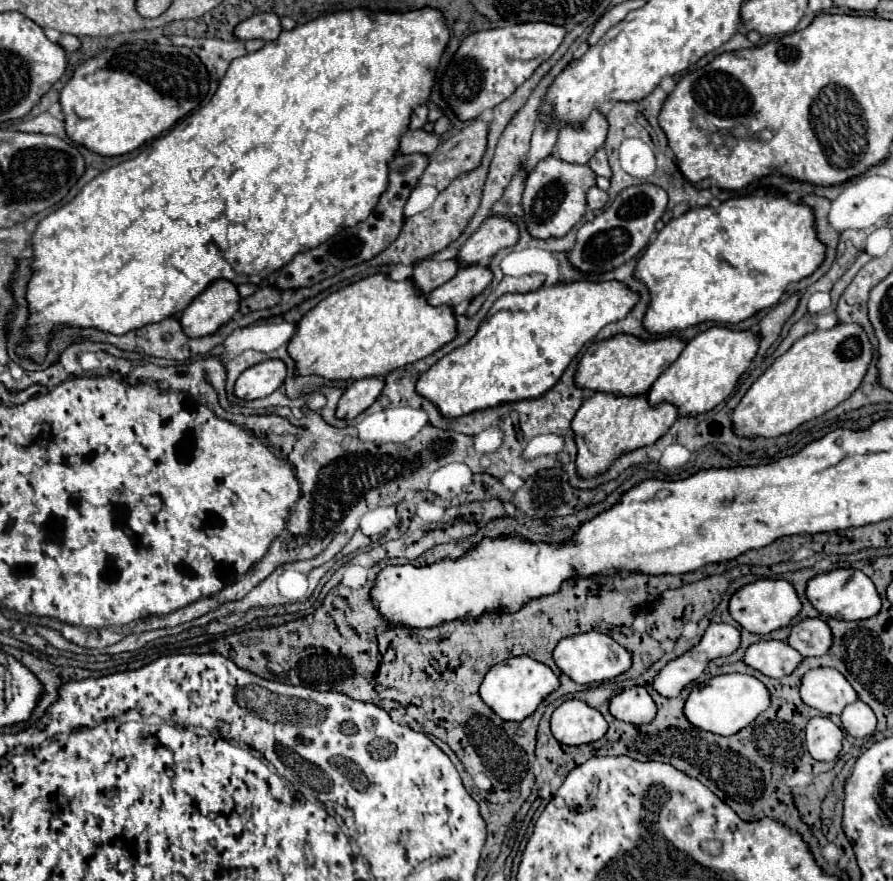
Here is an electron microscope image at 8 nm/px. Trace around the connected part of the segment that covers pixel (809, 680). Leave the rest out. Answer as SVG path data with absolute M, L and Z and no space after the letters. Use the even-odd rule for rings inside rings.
M833 668L809 670L801 680L799 694L807 706L823 714L841 714L845 706L857 700L853 686L839 670Z

